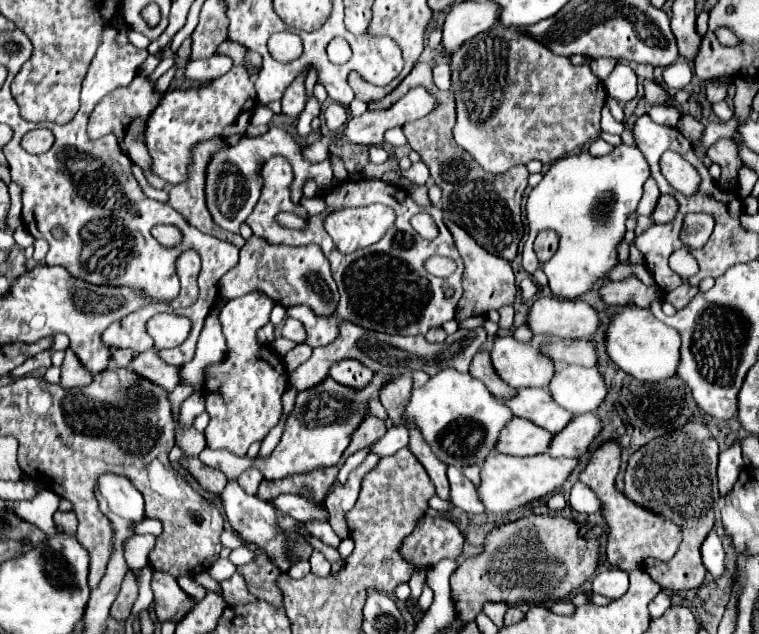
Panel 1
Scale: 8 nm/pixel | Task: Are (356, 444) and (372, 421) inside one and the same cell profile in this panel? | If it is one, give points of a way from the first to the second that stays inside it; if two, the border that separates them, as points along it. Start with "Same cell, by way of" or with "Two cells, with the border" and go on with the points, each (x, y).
Same cell, by way of (359, 436)

